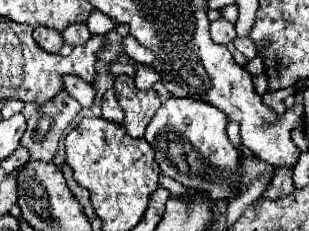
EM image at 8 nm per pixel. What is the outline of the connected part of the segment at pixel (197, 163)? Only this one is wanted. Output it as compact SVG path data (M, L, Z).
M170 97L148 125L144 139L156 153L160 171L184 187L204 193L210 201L232 201L242 191L242 163L238 149L226 135L226 115L214 105Z

